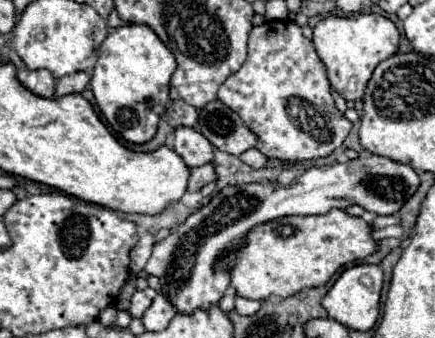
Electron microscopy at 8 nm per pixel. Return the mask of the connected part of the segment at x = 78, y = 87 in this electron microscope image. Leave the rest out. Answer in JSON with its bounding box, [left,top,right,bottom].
[56,73,90,99]

